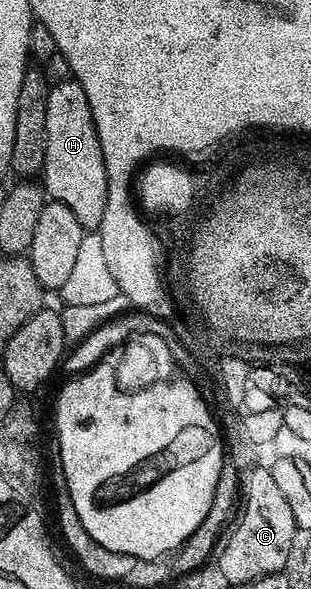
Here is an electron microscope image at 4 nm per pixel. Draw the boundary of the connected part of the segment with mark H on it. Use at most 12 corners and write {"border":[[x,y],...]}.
{"border":[[84,88],[48,92],[44,189],[83,231],[104,220],[108,176]]}

